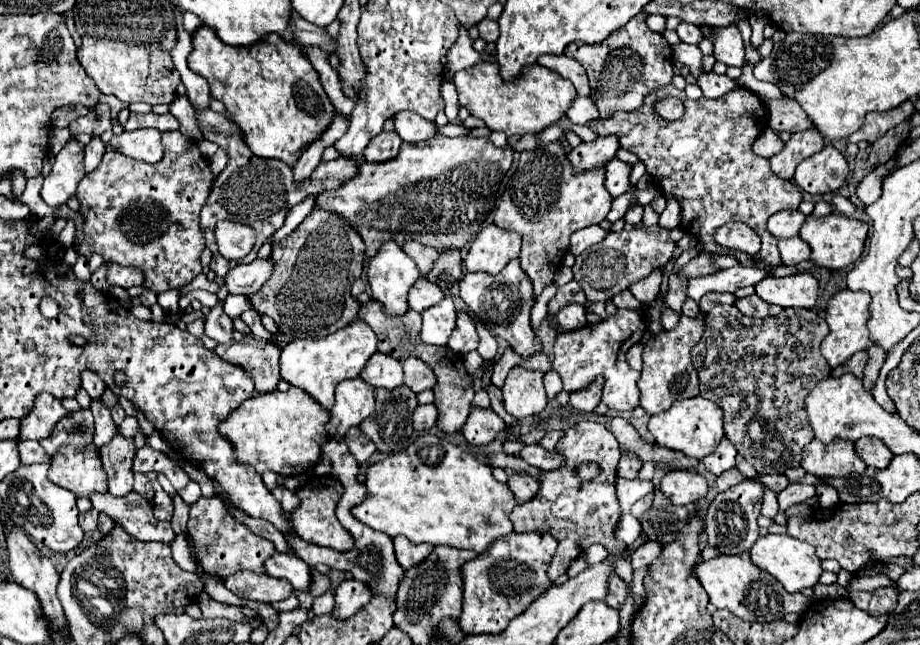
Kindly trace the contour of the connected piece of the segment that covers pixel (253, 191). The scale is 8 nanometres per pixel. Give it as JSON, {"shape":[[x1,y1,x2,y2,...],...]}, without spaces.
{"shape":[[209,109,209,111,199,113,197,121,199,121,203,137,207,141,217,143,221,149,225,149,227,157,229,157,225,169,215,179,213,189,209,193,209,199,207,199,207,203,203,205,203,211,201,211,201,227,203,227,205,239,207,239,207,247,213,251,213,259,209,263,209,269,217,277,225,277,227,271,235,265,235,263,227,265,227,261,221,259,217,247,213,247,213,243,215,243,213,229,215,229,217,221,221,221,221,219,235,219,235,221,247,221,247,223,255,225,255,229,257,229,257,245,255,245,253,257,245,259,245,263,247,263,251,259,257,259,259,247,283,225,285,213,287,213,289,207,301,203,305,197,317,197,323,191,339,189,345,181,349,181,349,177,357,175,359,163,355,163,353,159,343,161,343,157,339,157,335,161,321,163,307,181,303,181,301,185,295,185,293,183,291,167,285,165,285,163,281,163,281,161,273,161,273,159,265,161,265,159,255,157,253,153,249,153,249,147,241,139,241,133,239,133,237,125,233,121,229,121,223,113,215,113,215,111]]}

